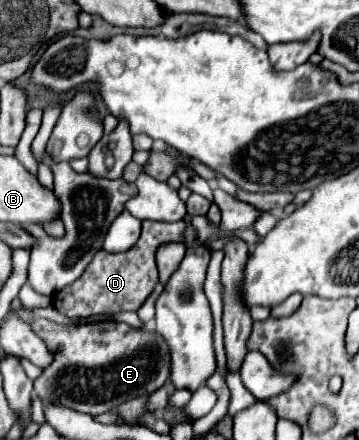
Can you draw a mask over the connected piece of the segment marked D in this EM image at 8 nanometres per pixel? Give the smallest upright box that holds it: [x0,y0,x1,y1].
[53,221,185,317]

